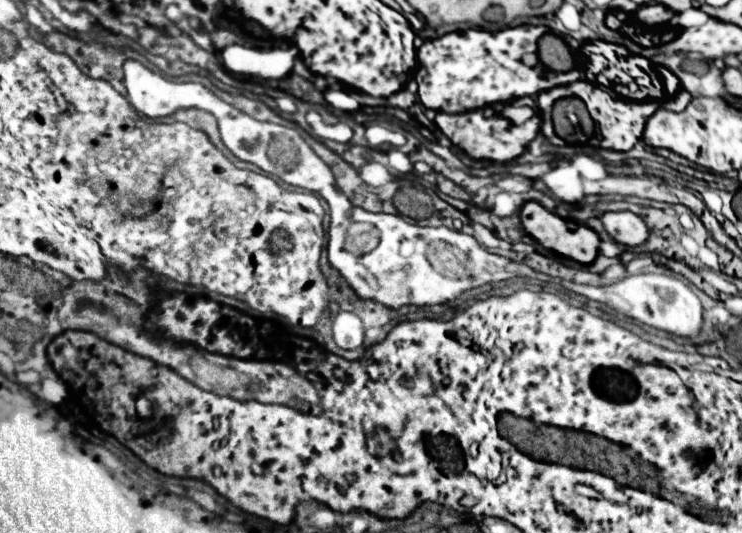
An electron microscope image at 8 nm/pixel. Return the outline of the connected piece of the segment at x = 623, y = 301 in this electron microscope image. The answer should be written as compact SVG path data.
M663 274L629 276L611 286L585 286L585 298L607 304L609 308L613 308L641 324L647 324L657 330L663 330L663 332L669 332L675 336L683 336L683 338L695 338L703 326L703 306L699 302L699 298L681 280L663 276Z

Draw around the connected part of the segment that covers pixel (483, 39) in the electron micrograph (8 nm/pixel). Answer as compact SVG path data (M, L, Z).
M517 26L497 34L485 30L451 32L435 40L425 40L417 50L415 82L419 86L419 102L435 112L465 112L477 110L487 104L511 102L521 96L535 96L537 92L553 86L565 86L581 78L581 72L551 72L547 66L537 64L533 68L521 62L519 52L537 52L537 42L549 28L545 26Z

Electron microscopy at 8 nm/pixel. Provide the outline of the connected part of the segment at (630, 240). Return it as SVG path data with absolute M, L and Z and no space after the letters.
M607 212L601 220L607 234L623 246L639 246L649 238L649 228L633 212Z

